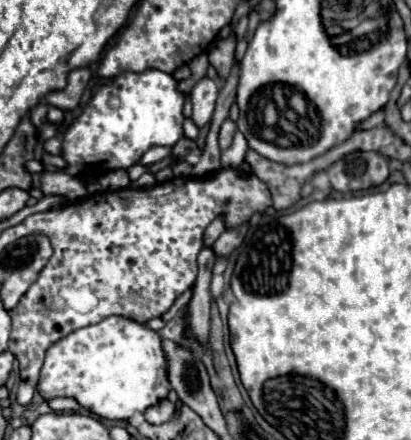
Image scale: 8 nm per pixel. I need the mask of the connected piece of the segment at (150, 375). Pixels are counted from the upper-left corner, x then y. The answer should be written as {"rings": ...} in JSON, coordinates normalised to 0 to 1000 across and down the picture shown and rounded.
{"rings":[[[280,716],[129,780],[90,875],[90,889],[114,911],[129,902],[178,902],[212,934],[270,957],[309,957],[328,939],[353,939],[358,925],[401,907],[411,884],[392,766],[333,730]]]}

